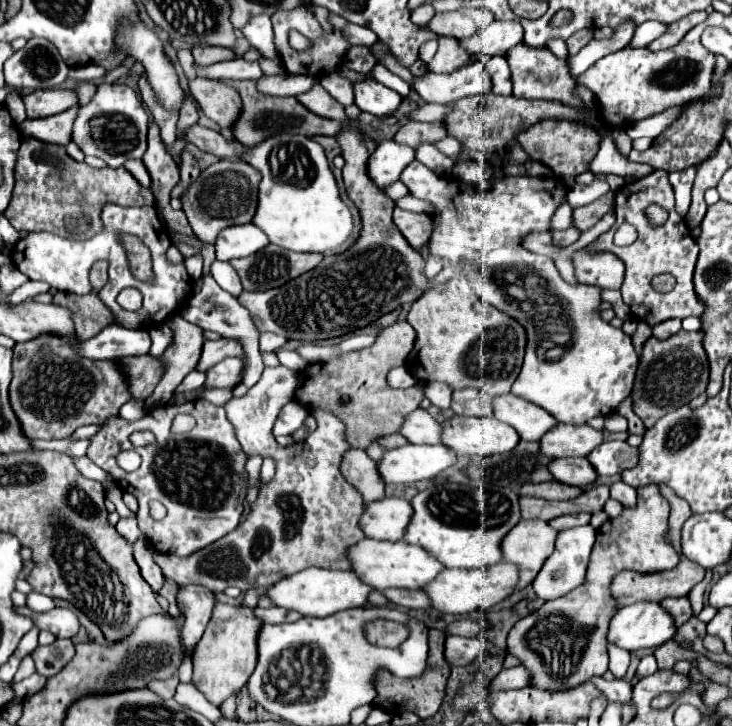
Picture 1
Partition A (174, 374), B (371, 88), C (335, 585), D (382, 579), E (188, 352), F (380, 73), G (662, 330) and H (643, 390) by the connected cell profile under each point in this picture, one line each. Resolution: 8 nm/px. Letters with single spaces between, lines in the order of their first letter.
A E
B
C
D
F
G
H

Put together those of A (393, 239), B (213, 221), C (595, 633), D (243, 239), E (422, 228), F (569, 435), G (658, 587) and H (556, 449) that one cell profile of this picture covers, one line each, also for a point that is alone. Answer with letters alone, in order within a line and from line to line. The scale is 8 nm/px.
A
B
C
D
E
F H
G

